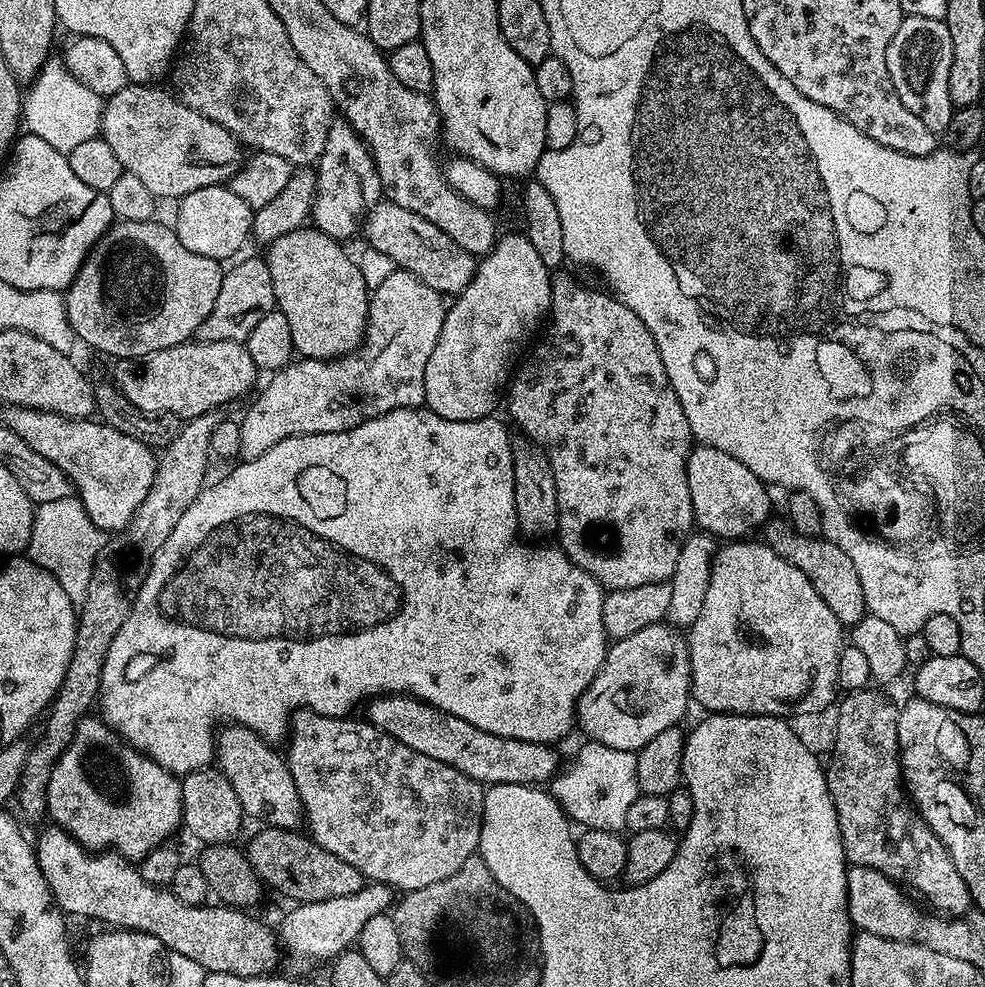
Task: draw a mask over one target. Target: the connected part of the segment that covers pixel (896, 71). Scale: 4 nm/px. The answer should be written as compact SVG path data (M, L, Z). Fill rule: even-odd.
M905 15L898 26L898 34L890 38L890 46L886 50L886 70L890 70L890 78L894 82L894 90L898 90L898 98L902 98L902 106L906 106L914 118L921 120L926 130L937 134L943 134L950 126L954 111L950 98L951 61L950 30L943 20L934 18Z

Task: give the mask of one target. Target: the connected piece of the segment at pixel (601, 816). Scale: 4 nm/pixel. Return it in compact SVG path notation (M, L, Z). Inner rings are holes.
M585 741L584 746L577 752L572 764L564 771L559 771L549 783L549 791L556 801L562 805L569 819L585 829L606 829L607 832L618 832L624 828L626 813L631 803L641 793L637 778L637 760L635 753L611 749L601 743Z

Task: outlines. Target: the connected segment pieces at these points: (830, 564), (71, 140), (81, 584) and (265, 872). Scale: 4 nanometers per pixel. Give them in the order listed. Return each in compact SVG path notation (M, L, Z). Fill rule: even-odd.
M769 519L762 529L763 539L772 547L774 554L798 566L798 570L810 578L814 590L818 590L818 598L830 606L830 611L834 613L834 618L838 618L840 625L851 626L859 622L868 612L868 607L862 594L862 582L858 582L858 574L854 570L854 562L850 562L850 558L846 558L846 554L842 554L842 550L838 550L838 546L829 540L820 536L803 536L792 531L787 519L776 519Z
M56 58L49 59L48 63L44 65L22 100L23 127L31 135L42 138L42 142L50 142L50 146L54 146L54 150L65 154L74 150L74 146L79 146L81 142L87 142L90 138L100 136L100 120L103 116L104 100L98 94L94 94L94 90L90 90L90 86L86 86L81 80L74 78L71 70Z
M71 495L57 502L46 502L35 509L31 541L26 554L29 559L58 579L71 604L78 608L85 601L94 562L107 541L106 534L98 526L94 526L93 520L86 514L79 497Z
M264 826L261 829L261 832L253 834L252 841L248 846L246 845L246 853L250 866L269 889L272 887L274 891L289 896L296 904L309 904L310 902L326 902L326 898L346 898L346 894L358 894L358 890L364 888L366 881L362 873L354 870L350 862L342 862L338 854L330 854L330 850L322 850L322 846L318 846L311 835L291 828Z

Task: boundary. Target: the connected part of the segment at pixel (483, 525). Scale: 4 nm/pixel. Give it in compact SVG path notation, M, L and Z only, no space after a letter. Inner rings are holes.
M427 406L418 408L399 408L390 410L373 420L364 420L358 426L341 432L330 434L306 434L305 436L291 436L278 446L270 446L266 454L262 454L256 460L244 460L233 470L229 476L221 478L217 484L209 483L190 502L186 514L178 518L178 526L174 526L170 538L162 542L162 546L154 554L152 565L148 567L146 578L140 583L140 589L132 602L132 609L122 622L122 630L114 634L114 642L110 642L110 650L106 650L106 662L102 666L102 678L100 679L100 695L98 697L99 715L105 724L120 737L125 744L143 752L158 766L162 766L167 772L177 778L183 778L189 772L196 772L199 768L209 767L216 755L216 733L218 726L225 722L230 724L244 724L250 730L254 730L263 740L269 742L283 741L290 731L290 721L295 712L301 708L308 708L323 716L347 717L351 708L356 708L365 703L369 698L383 696L385 694L403 694L413 696L415 700L421 700L427 704L433 704L438 710L446 714L454 714L454 718L462 718L470 722L470 726L478 726L478 730L486 730L490 734L498 734L506 738L518 738L522 742L534 742L535 744L555 745L555 740L560 740L576 724L576 704L581 694L594 682L598 670L602 666L604 656L608 653L610 643L606 630L602 626L602 602L606 592L589 572L582 570L575 562L566 556L559 546L552 548L531 548L518 535L516 526L516 511L514 510L514 466L512 465L512 436L508 432L509 425L497 418L485 418L482 420L447 420L438 413L432 412Z

